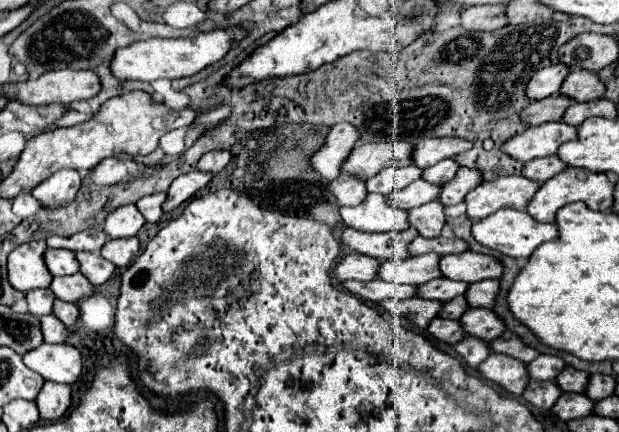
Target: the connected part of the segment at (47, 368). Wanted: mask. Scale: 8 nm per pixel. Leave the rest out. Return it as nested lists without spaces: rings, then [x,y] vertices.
[[[42,343],[40,347],[22,355],[22,361],[28,369],[40,373],[46,381],[72,385],[82,371],[80,351],[68,343]]]

